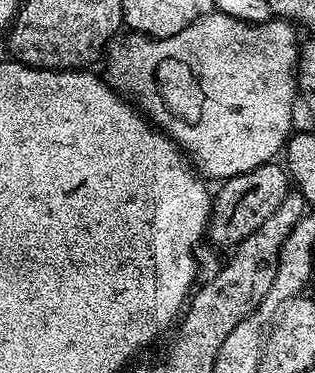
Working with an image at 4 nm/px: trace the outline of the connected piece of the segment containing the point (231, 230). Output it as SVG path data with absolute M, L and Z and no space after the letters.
M276 162L246 170L246 174L238 174L223 181L217 187L220 189L215 189L212 198L212 212L208 215L206 229L207 239L212 239L214 243L228 248L227 250L235 249L247 236L254 234L254 230L258 230L258 226L262 226L262 222L266 222L266 218L274 214L274 210L278 210L282 198L290 194L288 186L290 187L288 172Z

